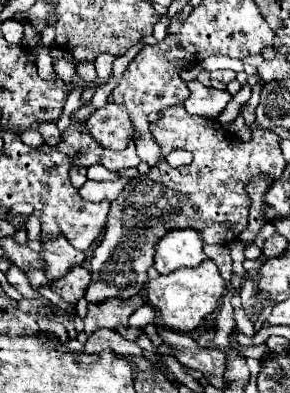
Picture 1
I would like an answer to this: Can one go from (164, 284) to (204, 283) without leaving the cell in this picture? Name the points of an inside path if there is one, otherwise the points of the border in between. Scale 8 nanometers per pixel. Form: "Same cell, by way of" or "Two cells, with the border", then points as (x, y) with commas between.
Same cell, by way of (184, 277)

